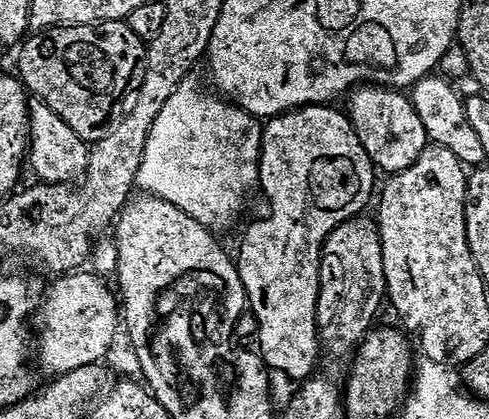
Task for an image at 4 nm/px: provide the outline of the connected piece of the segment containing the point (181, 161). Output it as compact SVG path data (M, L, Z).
M190 83L179 84L151 126L136 184L145 195L172 202L172 206L184 210L184 214L196 218L196 222L205 228L219 230L228 227L241 214L250 191L259 187L258 164L262 161L263 125L259 117L245 112L237 104L231 104L218 94L209 96Z

